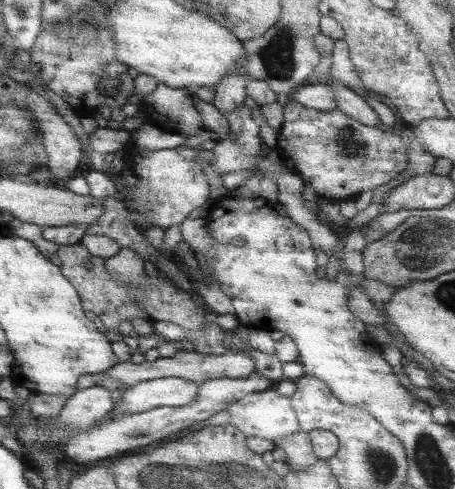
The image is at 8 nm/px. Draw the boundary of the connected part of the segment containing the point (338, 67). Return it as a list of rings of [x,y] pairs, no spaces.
[[[335,39],[331,60],[331,69],[328,74],[337,82],[353,89],[366,100],[369,91],[362,87],[361,80],[350,59],[350,50],[347,50],[347,44],[342,39]]]

